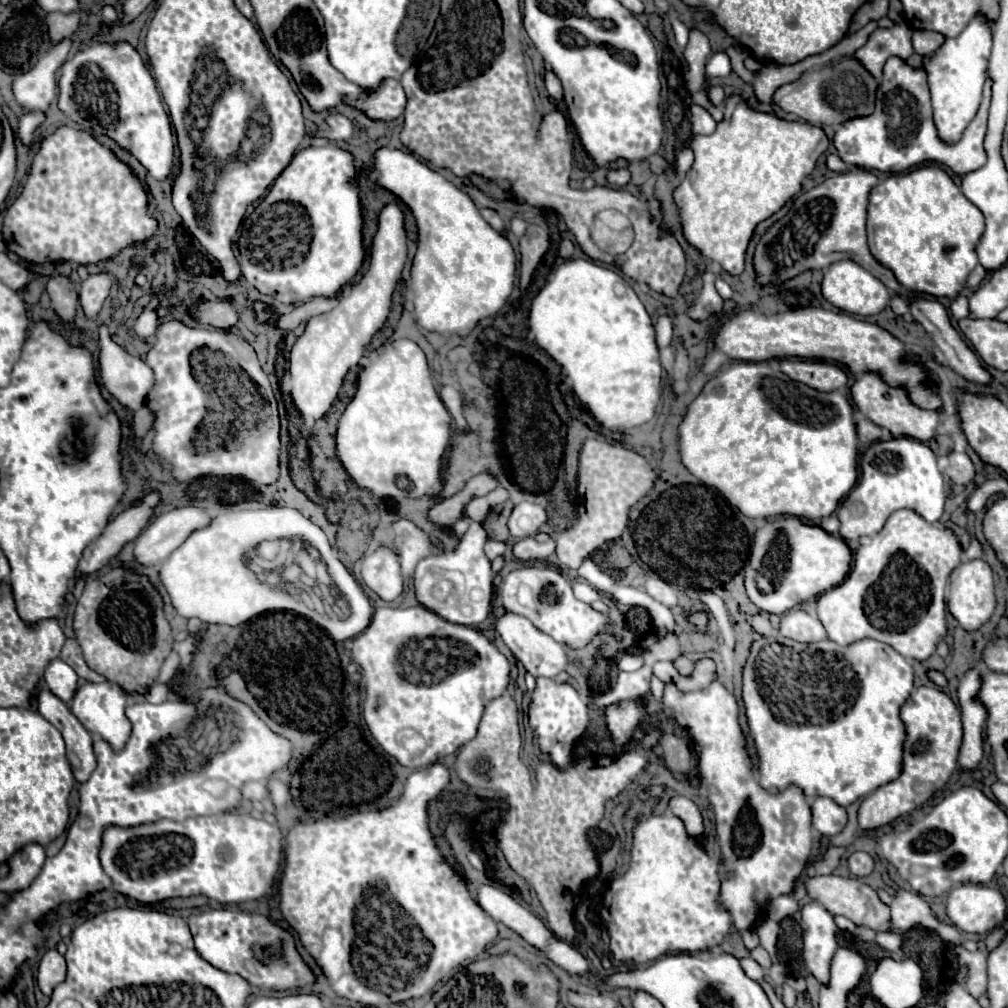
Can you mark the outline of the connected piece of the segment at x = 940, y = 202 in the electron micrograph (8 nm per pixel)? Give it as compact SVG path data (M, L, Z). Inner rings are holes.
M922 166L912 172L888 176L870 192L866 228L872 256L884 268L894 272L900 286L932 298L956 298L964 288L968 274L978 264L974 248L984 232L984 216L976 206L972 206L970 200L966 200L966 196L942 168Z

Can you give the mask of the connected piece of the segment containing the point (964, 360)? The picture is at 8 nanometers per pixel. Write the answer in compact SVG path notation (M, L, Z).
M912 300L910 314L926 328L934 338L936 346L942 350L948 366L960 376L978 382L990 384L990 374L980 366L974 350L962 340L960 332L950 324L946 308L936 300Z

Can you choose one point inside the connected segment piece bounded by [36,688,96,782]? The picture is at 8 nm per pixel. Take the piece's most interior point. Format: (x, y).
(79, 750)

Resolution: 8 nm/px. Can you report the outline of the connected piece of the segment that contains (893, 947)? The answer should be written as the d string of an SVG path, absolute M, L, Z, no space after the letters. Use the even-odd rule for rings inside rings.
M878 932L878 934L876 934L876 942L878 942L882 948L886 948L886 950L896 952L896 950L902 946L904 936L902 936L900 932Z

